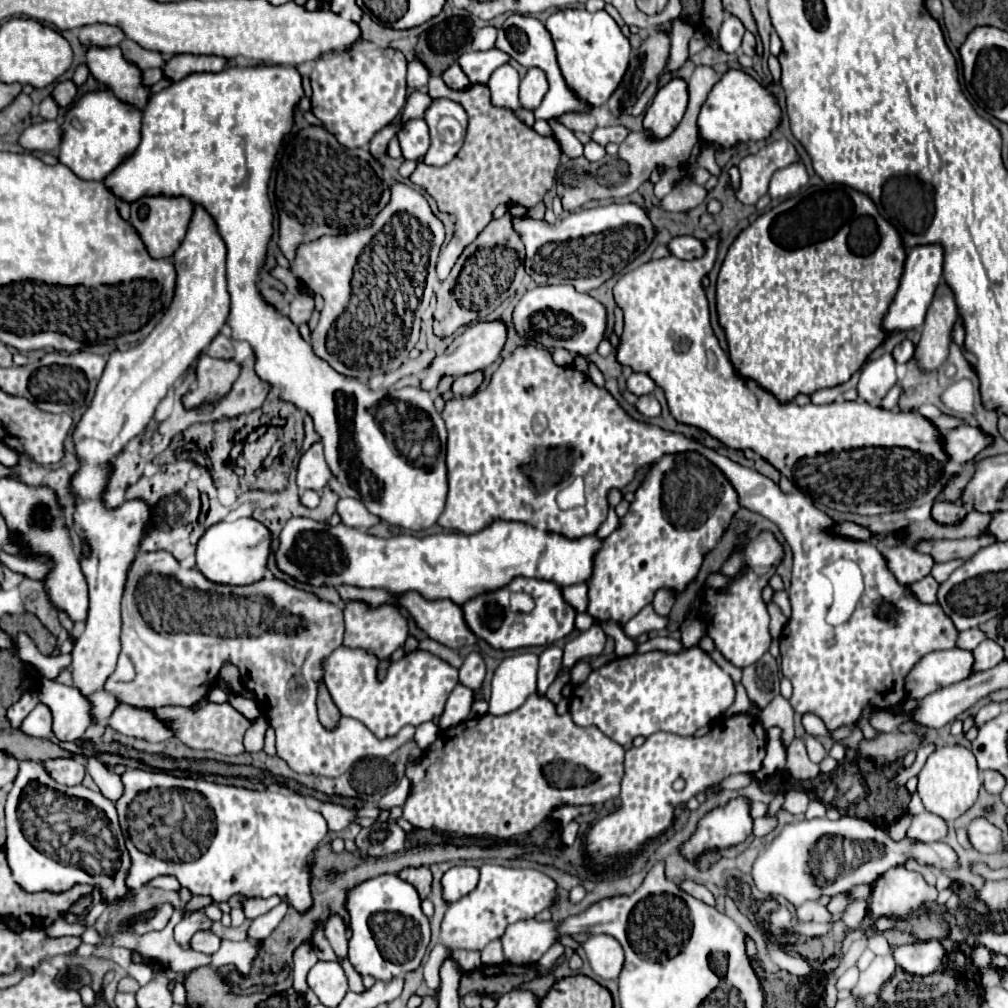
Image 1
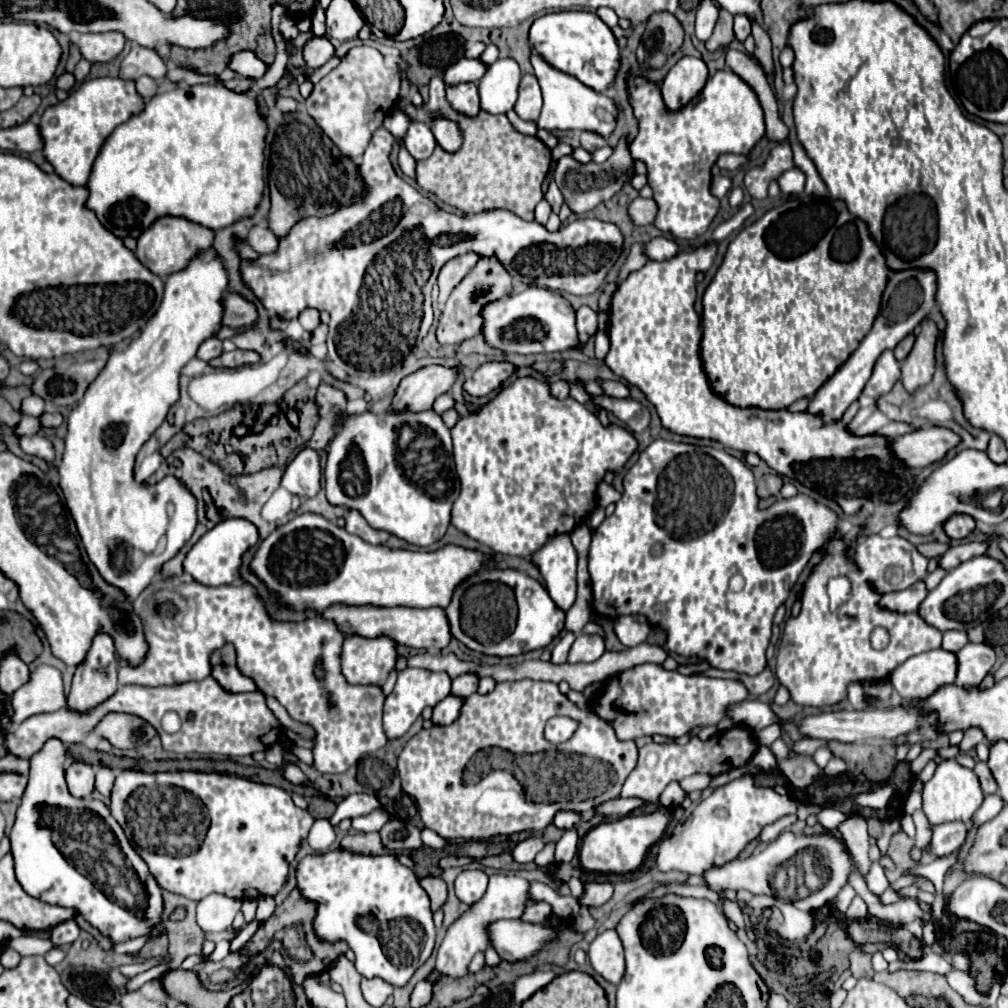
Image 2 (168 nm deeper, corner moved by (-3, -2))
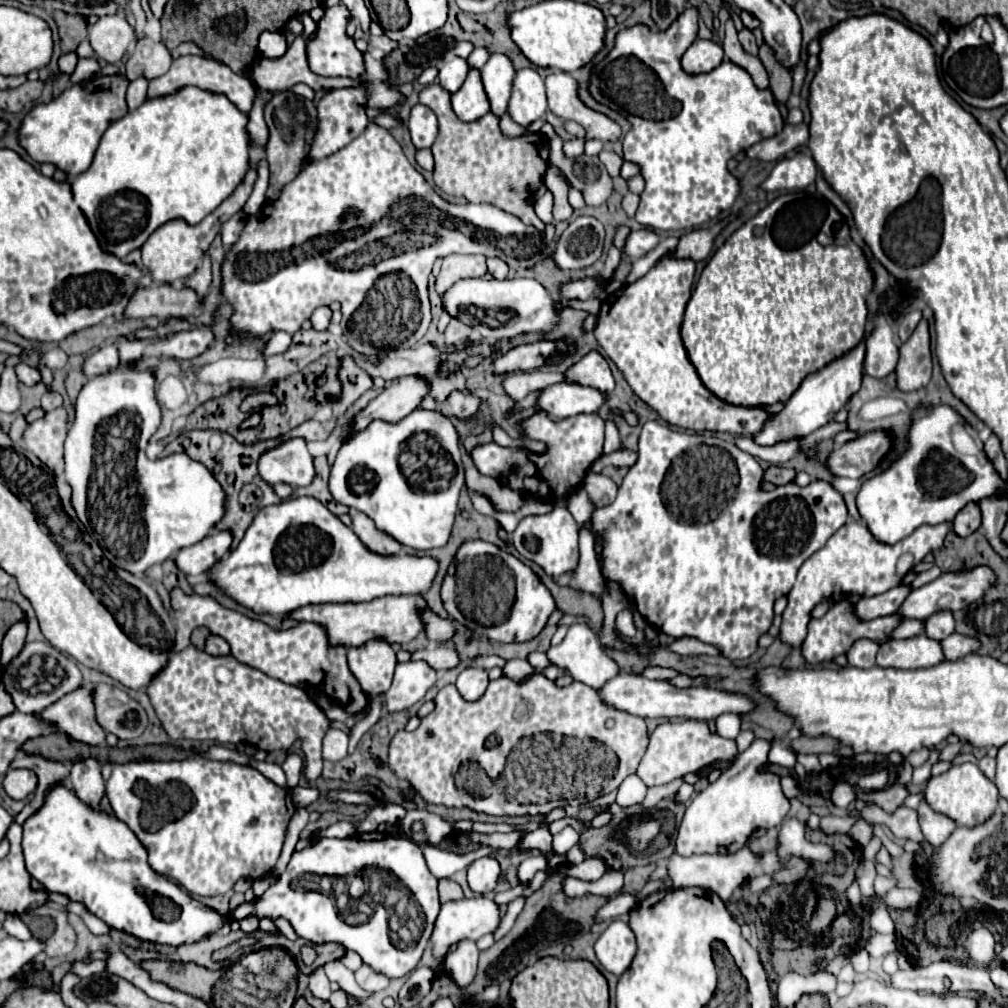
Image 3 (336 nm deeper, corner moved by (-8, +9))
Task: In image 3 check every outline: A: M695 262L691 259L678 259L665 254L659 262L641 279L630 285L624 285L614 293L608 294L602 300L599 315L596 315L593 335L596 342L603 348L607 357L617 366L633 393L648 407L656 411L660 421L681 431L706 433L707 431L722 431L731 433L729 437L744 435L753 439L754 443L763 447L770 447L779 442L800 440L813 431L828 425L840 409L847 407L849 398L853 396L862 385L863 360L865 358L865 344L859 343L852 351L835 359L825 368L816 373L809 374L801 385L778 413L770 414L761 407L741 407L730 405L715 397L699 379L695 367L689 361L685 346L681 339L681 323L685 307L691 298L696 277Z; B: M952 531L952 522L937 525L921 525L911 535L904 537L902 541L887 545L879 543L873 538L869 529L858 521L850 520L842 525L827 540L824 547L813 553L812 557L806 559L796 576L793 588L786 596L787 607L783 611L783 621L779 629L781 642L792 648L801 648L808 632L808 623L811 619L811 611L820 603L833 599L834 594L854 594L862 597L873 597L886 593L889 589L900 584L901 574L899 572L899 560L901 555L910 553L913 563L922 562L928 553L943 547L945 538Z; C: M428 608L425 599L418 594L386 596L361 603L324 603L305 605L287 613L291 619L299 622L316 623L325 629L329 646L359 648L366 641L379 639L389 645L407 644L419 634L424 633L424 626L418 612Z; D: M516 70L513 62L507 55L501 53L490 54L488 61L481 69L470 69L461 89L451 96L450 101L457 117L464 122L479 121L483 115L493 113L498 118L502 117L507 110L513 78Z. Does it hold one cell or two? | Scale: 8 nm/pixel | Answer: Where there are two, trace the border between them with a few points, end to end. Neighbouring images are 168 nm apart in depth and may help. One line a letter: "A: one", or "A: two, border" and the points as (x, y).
A: two, border (771, 414), (764, 421), (760, 429), (751, 437)
B: one
C: one
D: two, border (479, 70), (481, 83), (488, 97), (490, 111)

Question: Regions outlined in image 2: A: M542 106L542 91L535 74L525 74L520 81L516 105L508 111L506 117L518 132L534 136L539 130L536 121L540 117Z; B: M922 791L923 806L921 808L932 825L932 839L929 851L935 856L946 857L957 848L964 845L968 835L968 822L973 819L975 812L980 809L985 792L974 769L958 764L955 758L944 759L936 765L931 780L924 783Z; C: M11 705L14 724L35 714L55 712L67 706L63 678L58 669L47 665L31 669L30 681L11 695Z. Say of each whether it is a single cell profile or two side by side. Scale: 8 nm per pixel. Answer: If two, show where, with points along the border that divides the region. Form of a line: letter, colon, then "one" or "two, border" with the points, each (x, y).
A: two, border (512, 109), (522, 119), (532, 119), (535, 121)
B: two, border (966, 823), (957, 820), (932, 826)
C: one

